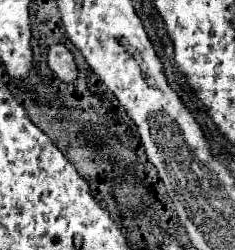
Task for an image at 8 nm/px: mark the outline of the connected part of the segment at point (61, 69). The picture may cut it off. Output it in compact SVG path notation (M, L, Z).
M52 45L48 51L48 67L52 69L52 73L60 79L60 81L74 81L78 77L78 69L74 63L72 53L64 47L64 45Z

